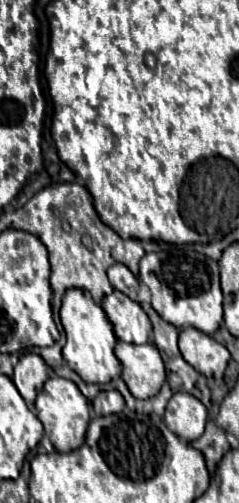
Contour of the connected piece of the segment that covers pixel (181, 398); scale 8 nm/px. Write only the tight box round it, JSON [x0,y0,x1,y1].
[164,393,206,441]

